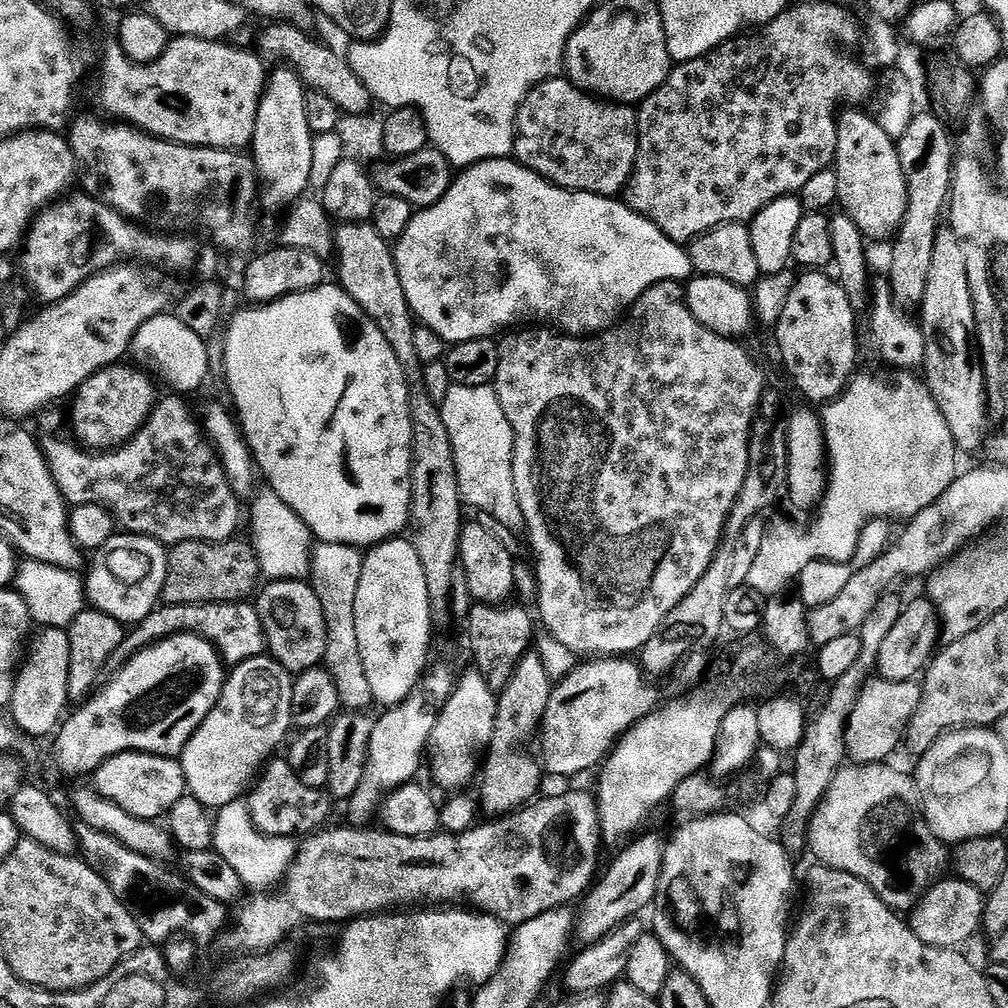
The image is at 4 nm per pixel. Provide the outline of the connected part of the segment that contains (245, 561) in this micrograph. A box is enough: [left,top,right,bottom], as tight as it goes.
[163,538,262,604]

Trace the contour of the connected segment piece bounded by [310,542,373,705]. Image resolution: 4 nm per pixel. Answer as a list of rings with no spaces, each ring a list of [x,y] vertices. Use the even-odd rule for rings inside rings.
[[[348,544],[315,545],[317,548],[310,552],[310,583],[314,594],[322,602],[324,617],[328,623],[328,656],[331,657],[330,671],[340,692],[341,701],[352,699],[356,704],[373,703],[372,691],[364,677],[362,658],[358,650],[356,632],[352,628],[354,622],[354,598],[358,594],[358,578],[362,574],[364,556],[361,549],[352,548]]]

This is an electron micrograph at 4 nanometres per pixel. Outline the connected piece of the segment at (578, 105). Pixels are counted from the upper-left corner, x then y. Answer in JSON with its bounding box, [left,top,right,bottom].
[514,78,640,197]

